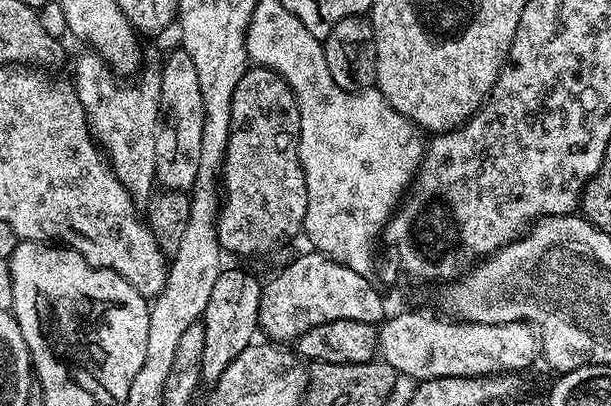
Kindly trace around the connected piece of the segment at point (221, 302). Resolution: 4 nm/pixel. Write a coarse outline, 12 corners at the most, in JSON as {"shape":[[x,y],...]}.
{"shape":[[220,271],[201,319],[214,383],[257,334],[261,282]]}

